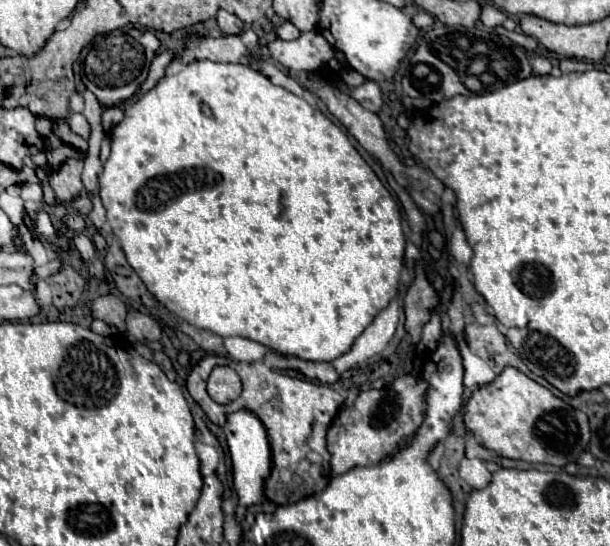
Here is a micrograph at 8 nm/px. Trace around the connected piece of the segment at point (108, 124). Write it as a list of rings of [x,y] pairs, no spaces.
[[[119,105],[105,107],[103,113],[101,113],[101,125],[103,125],[103,131],[111,131],[121,119],[123,119],[123,109],[121,109]]]

